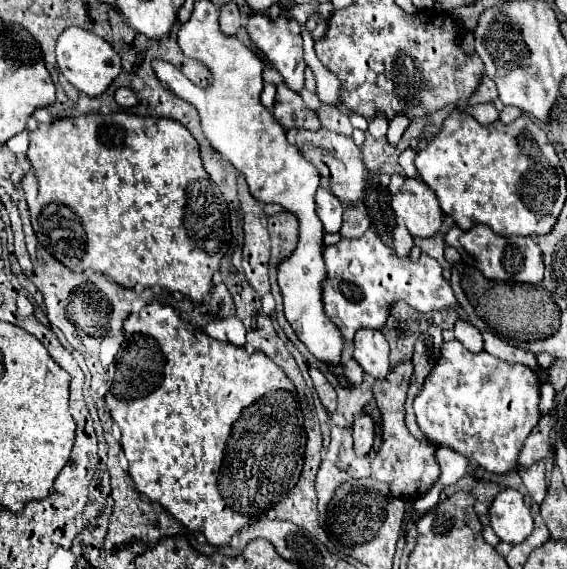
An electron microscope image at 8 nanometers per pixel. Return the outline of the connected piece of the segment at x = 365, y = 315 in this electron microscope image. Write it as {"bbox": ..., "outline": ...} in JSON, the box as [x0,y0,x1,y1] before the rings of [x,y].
{"bbox":[323,228,459,344],"outline":[[[371,228],[361,238],[341,238],[335,246],[327,246],[323,250],[323,262],[327,268],[327,278],[323,282],[325,314],[341,330],[347,344],[353,342],[355,332],[361,328],[379,330],[395,300],[405,300],[419,312],[459,306],[437,260],[427,254],[421,254],[419,262],[411,262],[409,256],[399,258]]]}

